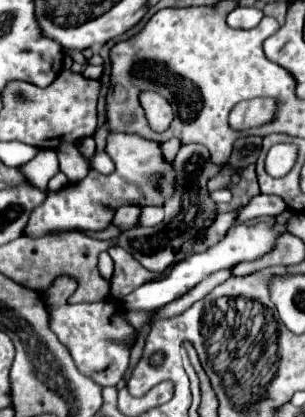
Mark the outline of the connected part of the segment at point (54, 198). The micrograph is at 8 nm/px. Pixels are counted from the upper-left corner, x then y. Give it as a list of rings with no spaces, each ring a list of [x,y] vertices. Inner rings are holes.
[[[112,132],[108,136],[106,152],[116,164],[112,174],[103,175],[90,169],[88,175],[80,182],[69,184],[60,191],[50,191],[48,198],[36,206],[34,214],[26,228],[24,236],[42,238],[44,234],[60,234],[60,232],[100,232],[104,230],[120,206],[164,206],[164,202],[176,192],[176,174],[172,162],[168,162],[162,154],[158,142],[142,138],[140,134]]]

